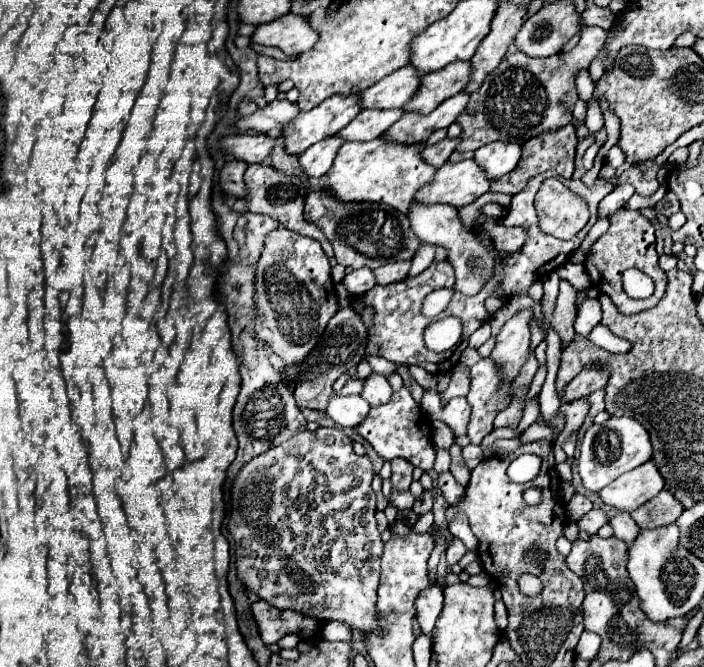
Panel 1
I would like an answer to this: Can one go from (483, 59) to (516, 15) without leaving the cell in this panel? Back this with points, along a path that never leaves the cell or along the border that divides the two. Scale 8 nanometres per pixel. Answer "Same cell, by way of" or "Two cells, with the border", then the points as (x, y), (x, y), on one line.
Same cell, by way of (497, 35)

